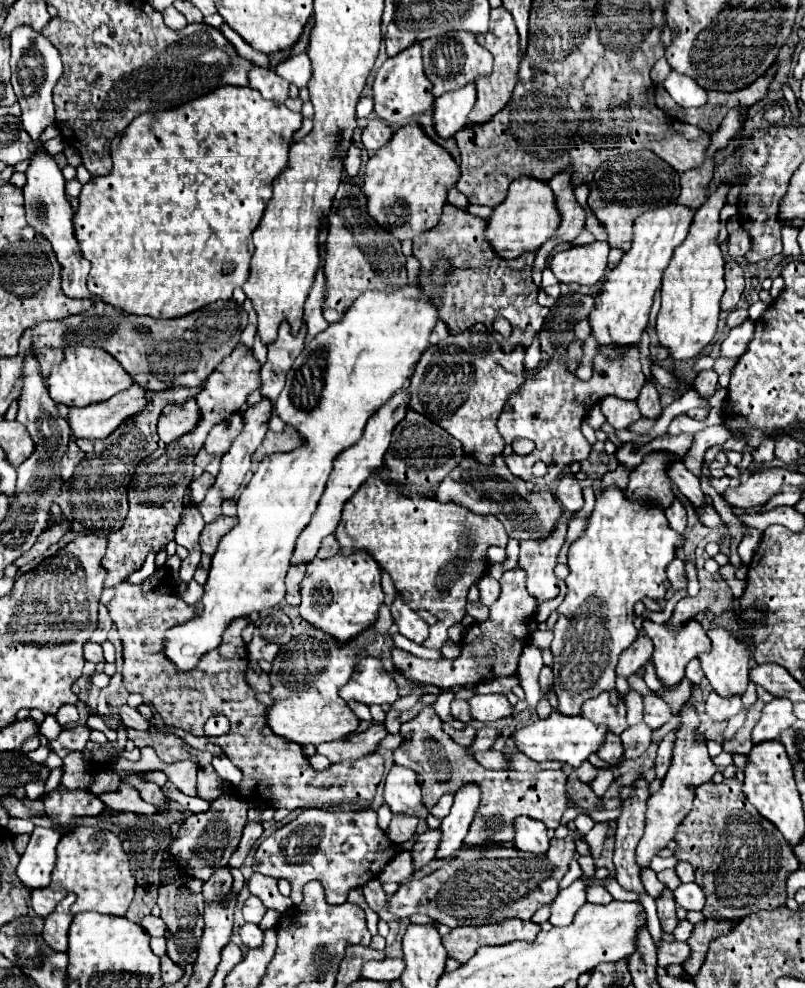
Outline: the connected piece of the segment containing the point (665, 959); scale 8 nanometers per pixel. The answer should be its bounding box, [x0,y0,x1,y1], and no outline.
[658,942,690,966]

